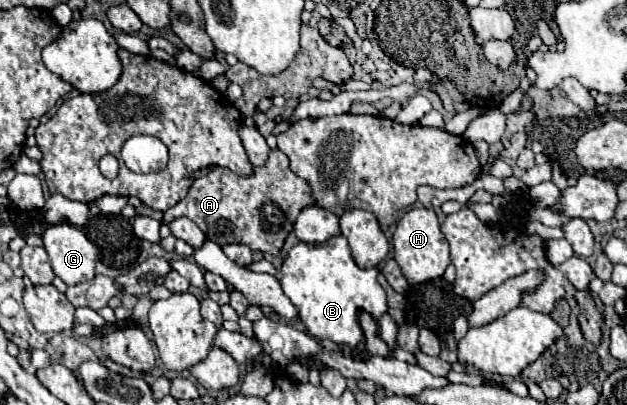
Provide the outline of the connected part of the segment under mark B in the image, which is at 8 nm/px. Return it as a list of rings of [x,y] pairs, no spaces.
[[[343,235],[325,243],[309,245],[297,243],[281,267],[281,287],[289,301],[297,307],[299,319],[307,333],[315,339],[329,339],[337,345],[355,349],[357,359],[367,359],[365,349],[359,347],[363,331],[359,325],[359,311],[367,311],[375,321],[387,313],[385,291],[377,281],[377,269],[361,269],[351,257],[349,243]]]

